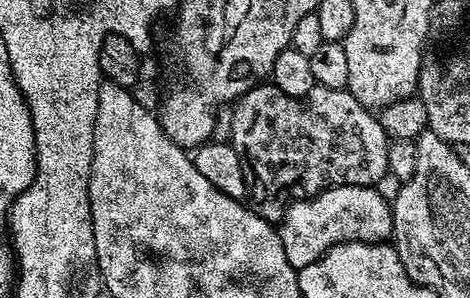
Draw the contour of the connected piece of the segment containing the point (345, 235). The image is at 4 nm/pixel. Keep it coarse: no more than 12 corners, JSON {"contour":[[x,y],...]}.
{"contour":[[328,186],[277,226],[298,272],[342,242],[393,234],[375,186]]}

